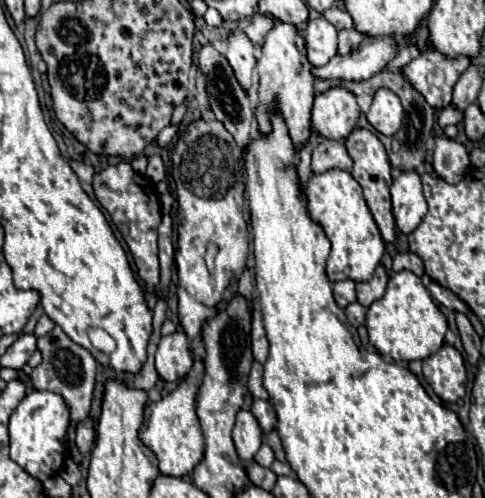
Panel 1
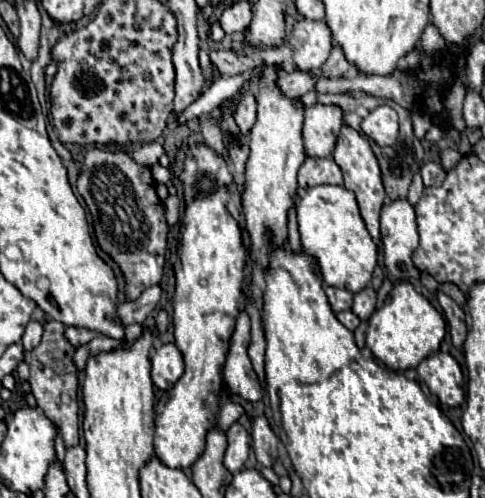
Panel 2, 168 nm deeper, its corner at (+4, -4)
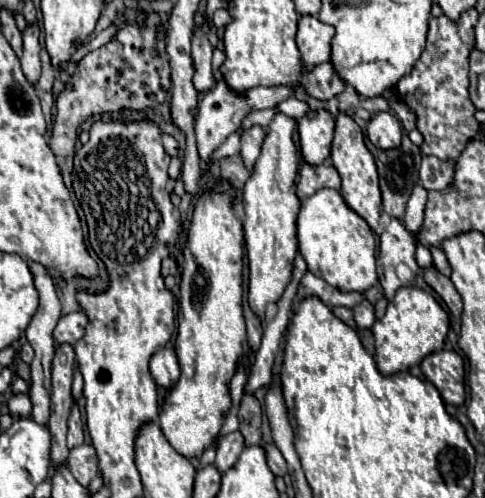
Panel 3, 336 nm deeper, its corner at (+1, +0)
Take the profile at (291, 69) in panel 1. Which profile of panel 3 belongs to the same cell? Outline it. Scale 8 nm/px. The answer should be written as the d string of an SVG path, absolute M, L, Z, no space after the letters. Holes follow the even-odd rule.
M281 112L275 114L271 120L261 154L251 170L251 176L243 188L243 232L247 244L247 258L249 258L249 304L251 308L263 318L265 304L277 302L283 294L285 286L291 280L293 258L297 252L297 214L301 200L297 198L297 172L299 172L299 132L297 120L285 116Z

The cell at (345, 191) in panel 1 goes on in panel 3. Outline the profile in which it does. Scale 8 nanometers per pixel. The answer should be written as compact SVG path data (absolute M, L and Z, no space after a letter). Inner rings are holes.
M321 188L301 204L297 218L299 252L311 274L341 290L365 292L377 282L375 234L369 224L347 206L339 190Z

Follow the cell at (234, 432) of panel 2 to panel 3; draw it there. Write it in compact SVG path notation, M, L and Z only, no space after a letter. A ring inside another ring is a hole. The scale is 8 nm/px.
M231 432L227 436L223 436L219 448L217 448L217 458L215 458L215 464L221 472L227 472L239 458L241 450L245 448L245 440L241 438L241 432Z

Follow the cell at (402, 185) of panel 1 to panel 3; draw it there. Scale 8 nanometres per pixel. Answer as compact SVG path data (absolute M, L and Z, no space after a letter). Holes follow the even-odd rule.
M391 218L389 226L379 238L379 256L377 256L377 274L387 300L391 300L395 292L403 286L403 282L399 282L395 274L397 264L403 262L413 272L419 270L415 262L415 248L417 248L415 236L405 228L403 220Z

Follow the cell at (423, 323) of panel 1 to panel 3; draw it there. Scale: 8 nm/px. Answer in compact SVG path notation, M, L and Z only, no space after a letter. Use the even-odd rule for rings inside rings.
M417 286L399 288L395 298L389 302L385 316L373 324L375 360L381 374L389 376L407 370L419 364L427 354L439 352L445 345L447 330L449 330L447 312L439 306L439 302L431 294Z

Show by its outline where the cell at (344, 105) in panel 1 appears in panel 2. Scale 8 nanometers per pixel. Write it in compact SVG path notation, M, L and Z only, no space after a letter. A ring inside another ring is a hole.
M314 104L304 110L304 150L312 158L326 158L336 146L336 138L344 124L344 112L338 106Z

